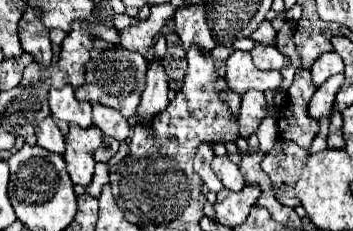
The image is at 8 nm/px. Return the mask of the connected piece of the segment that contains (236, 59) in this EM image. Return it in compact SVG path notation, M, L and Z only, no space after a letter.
M234 50L234 54L226 62L226 82L228 88L244 94L248 90L276 90L282 84L282 74L280 72L260 72L252 64L250 52Z

